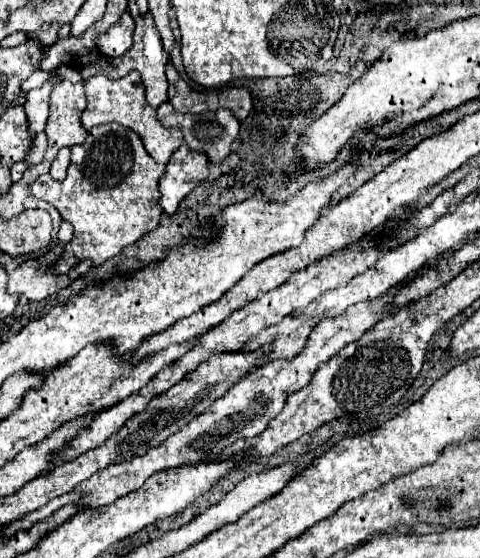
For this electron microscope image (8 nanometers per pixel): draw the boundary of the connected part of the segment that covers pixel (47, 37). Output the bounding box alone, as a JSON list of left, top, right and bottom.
[29,29,57,47]

